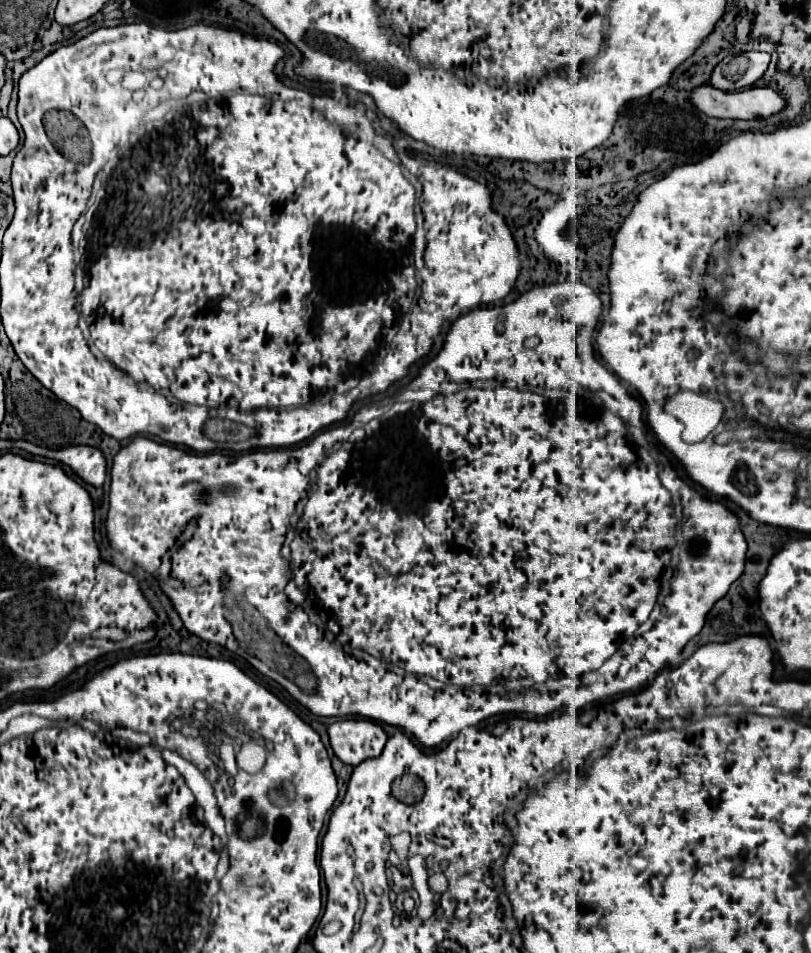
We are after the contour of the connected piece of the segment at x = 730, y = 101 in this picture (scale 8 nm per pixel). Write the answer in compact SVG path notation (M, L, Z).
M703 85L691 93L691 101L699 111L721 119L765 119L787 107L787 101L771 87L723 93L711 85Z

